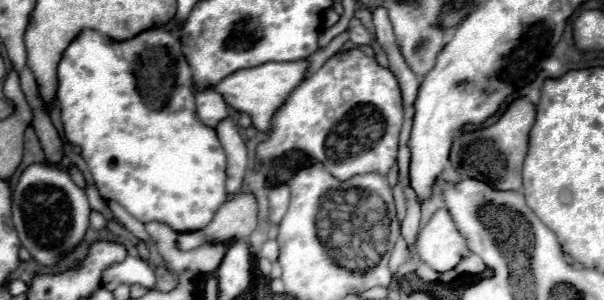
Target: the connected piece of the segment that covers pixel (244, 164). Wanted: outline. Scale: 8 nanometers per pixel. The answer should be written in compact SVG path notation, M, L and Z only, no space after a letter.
M230 116L224 118L216 126L216 134L218 134L218 140L226 152L226 158L228 158L226 192L236 194L242 186L242 178L246 174L246 168L248 168L246 144L244 144L244 140L242 140L242 136L240 136L240 132L238 132L238 128Z

